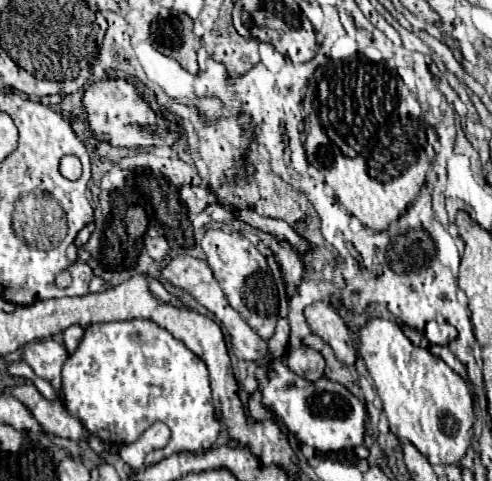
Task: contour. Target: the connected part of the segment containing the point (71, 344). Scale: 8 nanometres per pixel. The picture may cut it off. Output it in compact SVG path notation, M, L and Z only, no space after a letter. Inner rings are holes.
M70 326L70 328L64 330L64 344L66 344L68 352L74 352L74 350L76 350L82 334L84 334L82 326Z

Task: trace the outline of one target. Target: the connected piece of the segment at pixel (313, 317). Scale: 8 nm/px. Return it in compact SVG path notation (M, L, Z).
M314 302L304 308L304 316L310 330L334 348L336 358L342 364L354 366L356 360L354 340L348 330L348 324L342 320L338 310L328 302Z

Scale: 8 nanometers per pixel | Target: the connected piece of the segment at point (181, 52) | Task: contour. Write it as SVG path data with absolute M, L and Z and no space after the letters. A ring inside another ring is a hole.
M172 12L168 18L160 20L158 30L154 34L154 46L174 58L182 68L196 74L198 62L196 52L200 48L200 38L192 32L192 18L182 12Z

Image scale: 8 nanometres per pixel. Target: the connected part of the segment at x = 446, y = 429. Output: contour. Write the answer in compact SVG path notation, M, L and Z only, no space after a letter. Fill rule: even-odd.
M370 318L364 328L360 328L358 338L358 354L364 358L366 368L376 384L384 412L390 420L390 432L394 432L400 442L412 442L430 464L458 464L472 444L472 392L466 380L456 374L442 358L430 354L426 348L422 350L420 346L414 346L392 320Z

